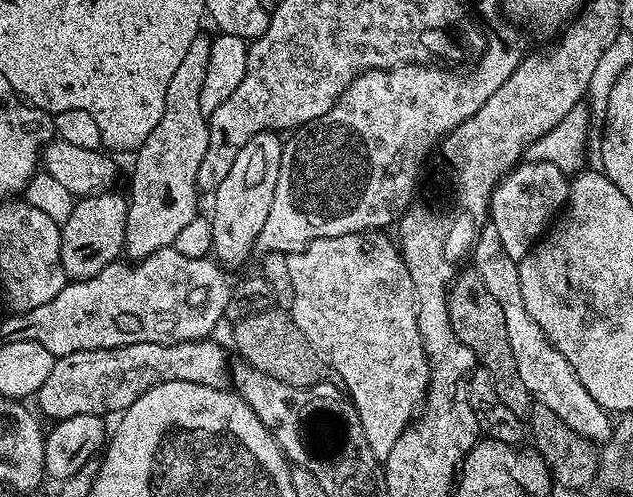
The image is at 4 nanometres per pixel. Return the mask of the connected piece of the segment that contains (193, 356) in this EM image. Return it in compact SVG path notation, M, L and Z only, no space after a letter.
M212 338L183 341L182 343L140 343L139 345L123 345L111 349L95 349L94 351L76 351L54 358L51 374L47 381L37 390L36 410L47 415L51 421L60 421L67 417L80 415L100 415L109 417L112 411L124 413L147 389L159 385L162 381L195 381L195 385L211 385L225 387L231 371L225 367L225 351Z

